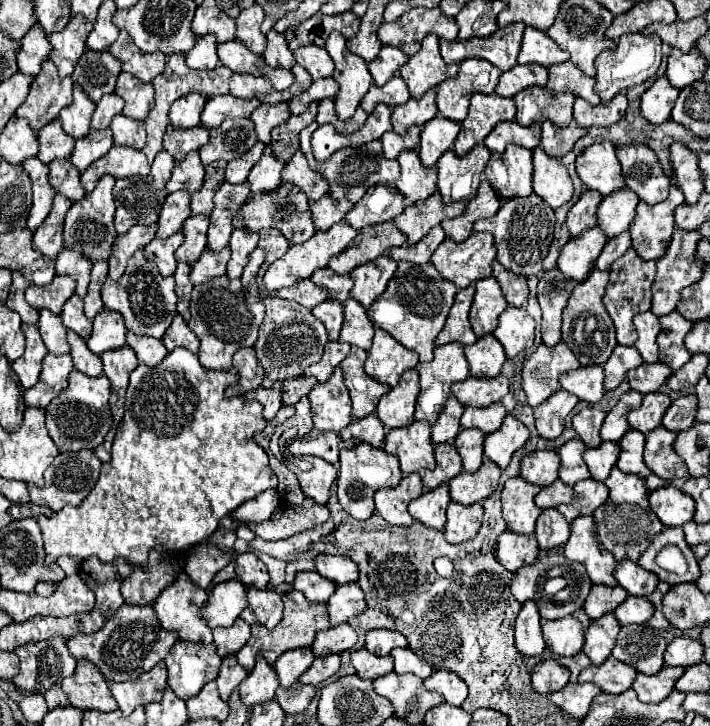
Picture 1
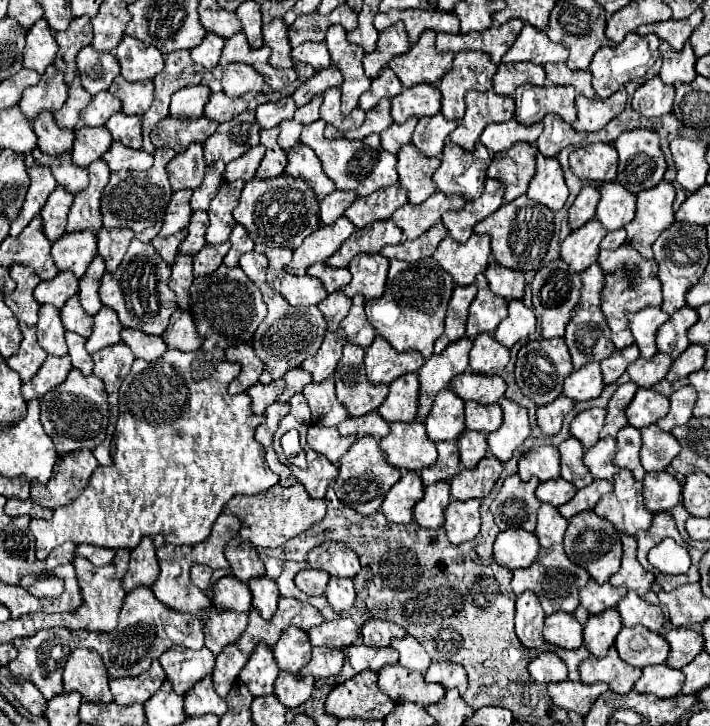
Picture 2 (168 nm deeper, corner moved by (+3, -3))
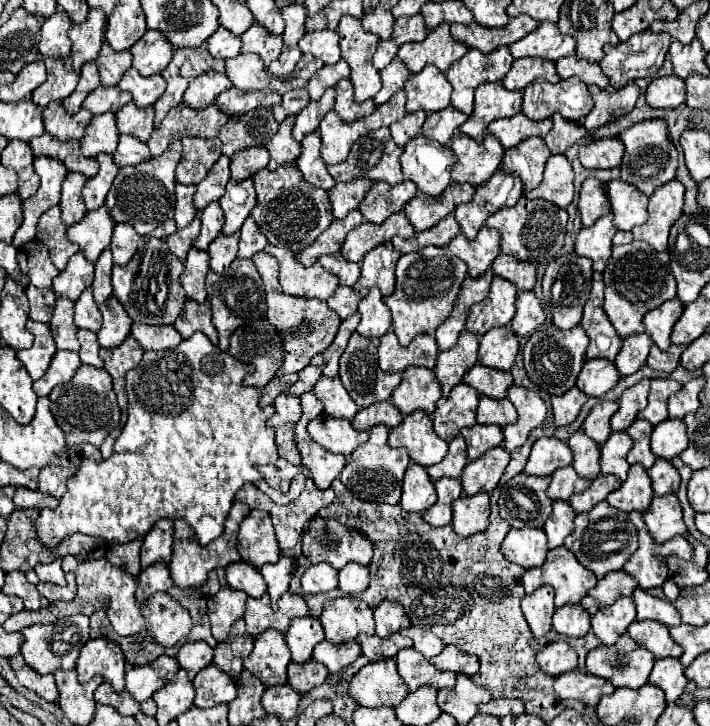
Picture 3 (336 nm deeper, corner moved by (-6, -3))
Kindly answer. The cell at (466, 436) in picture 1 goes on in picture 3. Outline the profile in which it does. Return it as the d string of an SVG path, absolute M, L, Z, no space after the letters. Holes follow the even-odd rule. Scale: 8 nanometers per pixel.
M475 423L473 427L463 429L461 435L467 441L467 453L469 453L471 461L479 459L487 449L499 447L501 441L503 441L503 429L497 427L497 425L479 425L479 423Z

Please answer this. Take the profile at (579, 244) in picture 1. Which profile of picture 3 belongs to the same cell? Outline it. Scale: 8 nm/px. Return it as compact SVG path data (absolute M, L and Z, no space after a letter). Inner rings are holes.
M603 215L591 227L583 227L575 239L575 253L589 257L595 271L603 271L607 259L611 257L611 239L617 233L613 225L613 215Z

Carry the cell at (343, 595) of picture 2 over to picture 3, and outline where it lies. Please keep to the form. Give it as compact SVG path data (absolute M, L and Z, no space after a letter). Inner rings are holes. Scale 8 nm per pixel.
M347 563L339 571L339 589L345 595L357 595L369 587L369 569L359 563Z

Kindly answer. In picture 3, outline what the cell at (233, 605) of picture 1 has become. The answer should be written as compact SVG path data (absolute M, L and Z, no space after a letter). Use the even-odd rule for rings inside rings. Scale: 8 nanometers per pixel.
M243 561L231 563L231 567L227 567L227 585L231 589L245 591L251 597L259 597L267 591L267 585L263 583L263 577L259 575L259 571L255 571L255 567Z

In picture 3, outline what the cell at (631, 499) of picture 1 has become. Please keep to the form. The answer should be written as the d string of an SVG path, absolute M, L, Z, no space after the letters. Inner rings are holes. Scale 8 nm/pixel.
M639 463L631 465L625 483L617 491L607 495L609 505L619 507L621 511L627 511L627 513L633 511L633 509L645 513L649 503L651 503L651 499L653 499L651 479L649 479L645 467L639 465Z

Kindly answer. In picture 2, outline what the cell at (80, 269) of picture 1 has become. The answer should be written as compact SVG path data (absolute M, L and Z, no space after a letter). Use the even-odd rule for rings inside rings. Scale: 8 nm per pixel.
M90 229L66 233L52 245L52 259L58 271L72 271L76 279L82 279L94 255L96 255L96 235Z

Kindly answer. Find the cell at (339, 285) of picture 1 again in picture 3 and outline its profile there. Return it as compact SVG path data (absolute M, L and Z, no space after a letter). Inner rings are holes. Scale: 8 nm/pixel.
M325 255L319 259L319 263L331 271L333 275L339 277L339 285L347 285L347 287L353 287L353 283L359 279L361 275L361 265L359 263L351 263L343 257L337 257L337 255Z

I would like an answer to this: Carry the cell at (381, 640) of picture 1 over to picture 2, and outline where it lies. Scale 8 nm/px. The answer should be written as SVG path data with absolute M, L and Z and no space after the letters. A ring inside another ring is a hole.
M368 621L362 627L362 639L364 645L374 647L374 649L382 649L388 647L392 639L402 639L406 635L406 631L402 627L398 627L396 623L388 623L388 621Z

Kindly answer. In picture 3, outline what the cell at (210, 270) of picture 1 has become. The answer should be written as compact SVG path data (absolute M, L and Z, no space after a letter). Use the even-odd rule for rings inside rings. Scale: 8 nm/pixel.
M239 231L233 235L219 235L219 239L211 243L209 247L211 271L223 273L229 267L229 263L237 257L237 243L239 243Z

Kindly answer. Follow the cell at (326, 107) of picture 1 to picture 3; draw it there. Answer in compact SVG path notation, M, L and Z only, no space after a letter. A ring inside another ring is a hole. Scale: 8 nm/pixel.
M343 79L337 87L337 99L335 99L335 111L343 121L357 121L363 117L363 105L355 103L353 99L353 83L349 79Z

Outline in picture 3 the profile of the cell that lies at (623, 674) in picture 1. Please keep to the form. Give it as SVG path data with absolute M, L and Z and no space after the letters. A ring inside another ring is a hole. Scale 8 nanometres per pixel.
M625 633L617 639L617 643L613 643L613 645L599 645L599 647L591 649L589 655L587 655L587 671L591 675L607 679L615 687L629 687L629 689L639 689L639 687L643 687L647 683L649 673L653 669L653 663L655 663L655 657L651 655L651 651L645 651L645 647L639 647Z

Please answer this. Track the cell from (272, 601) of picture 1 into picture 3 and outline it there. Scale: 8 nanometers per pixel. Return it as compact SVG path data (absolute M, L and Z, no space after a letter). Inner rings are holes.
M281 557L277 563L271 563L267 567L261 567L261 575L269 587L269 595L271 595L271 603L275 607L277 599L289 589L289 581L293 577L295 571L295 559L293 557Z

